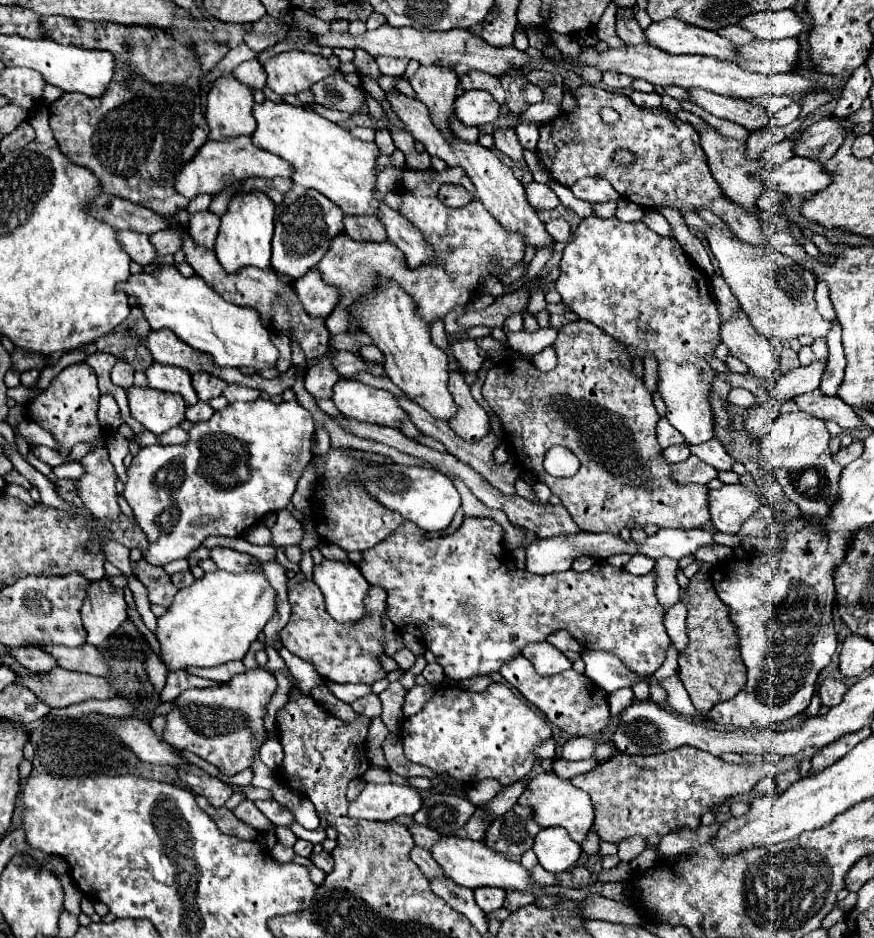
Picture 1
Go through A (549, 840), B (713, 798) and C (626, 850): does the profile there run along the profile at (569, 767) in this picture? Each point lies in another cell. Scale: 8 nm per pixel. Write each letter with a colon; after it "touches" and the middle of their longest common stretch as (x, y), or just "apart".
A: apart
B: touches (587, 771)
C: apart

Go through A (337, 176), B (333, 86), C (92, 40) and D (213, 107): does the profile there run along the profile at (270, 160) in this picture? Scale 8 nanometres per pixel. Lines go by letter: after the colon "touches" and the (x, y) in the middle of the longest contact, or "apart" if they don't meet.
A: touches (275, 154)
B: apart
C: touches (182, 169)
D: touches (229, 137)

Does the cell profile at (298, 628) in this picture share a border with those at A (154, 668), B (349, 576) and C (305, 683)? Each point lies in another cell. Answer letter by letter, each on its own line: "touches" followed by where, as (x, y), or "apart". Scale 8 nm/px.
A: apart
B: touches (331, 615)
C: touches (305, 660)

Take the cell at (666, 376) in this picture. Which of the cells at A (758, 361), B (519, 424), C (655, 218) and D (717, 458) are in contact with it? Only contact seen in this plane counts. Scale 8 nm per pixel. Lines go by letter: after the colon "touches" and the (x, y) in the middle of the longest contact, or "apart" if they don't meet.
A: touches (719, 331)
B: touches (610, 335)
C: touches (656, 232)
D: touches (702, 443)

